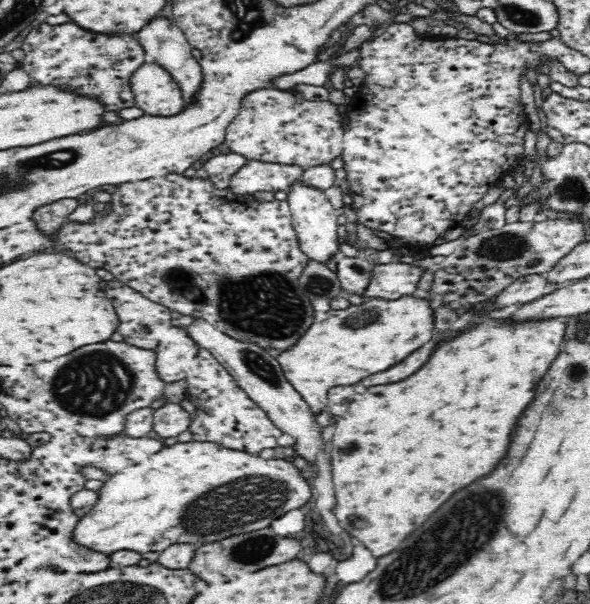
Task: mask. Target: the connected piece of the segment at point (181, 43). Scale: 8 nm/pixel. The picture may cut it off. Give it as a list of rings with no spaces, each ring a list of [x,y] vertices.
[[[156,17],[142,31],[138,31],[136,37],[144,49],[146,59],[154,61],[168,71],[180,86],[186,105],[191,104],[195,100],[195,93],[200,89],[203,69],[192,56],[193,48],[188,43],[184,32],[175,25],[173,20],[166,19],[166,17]]]

